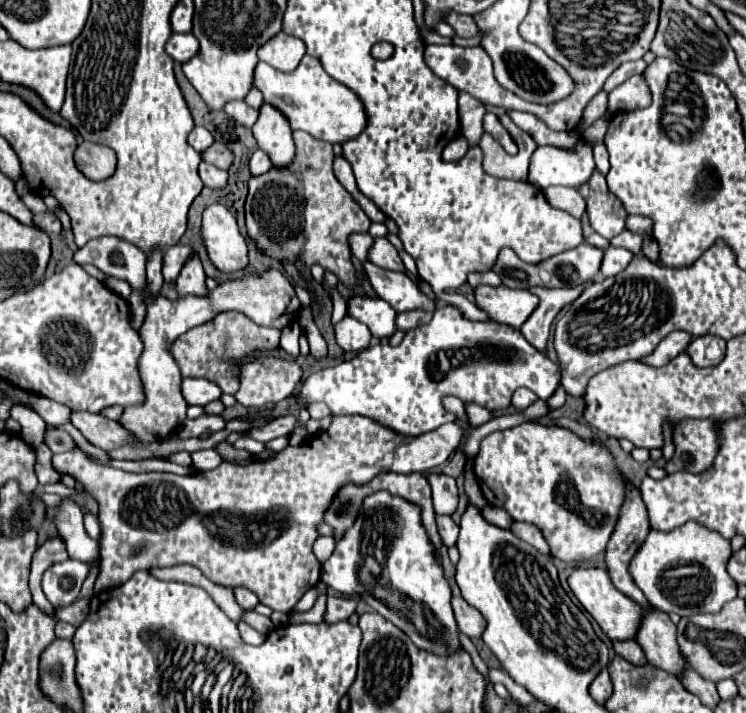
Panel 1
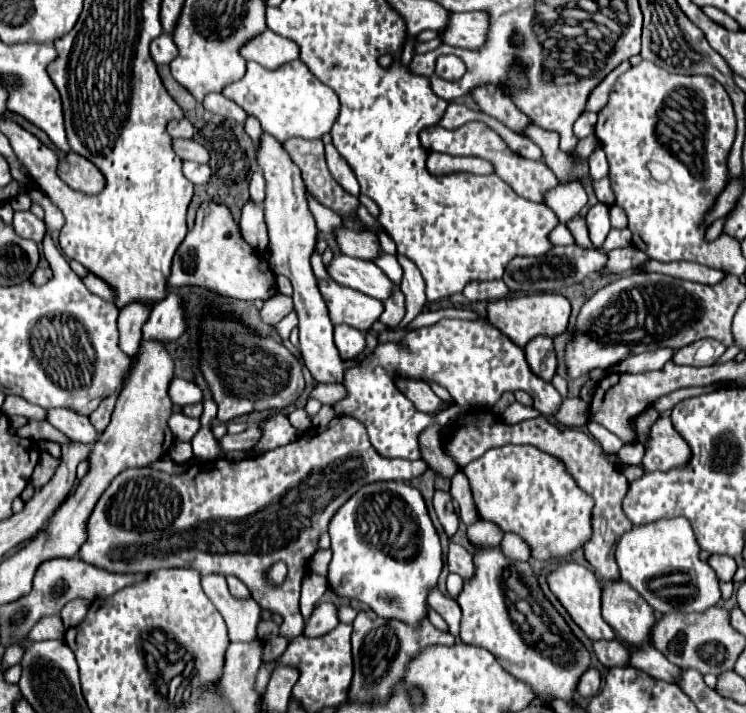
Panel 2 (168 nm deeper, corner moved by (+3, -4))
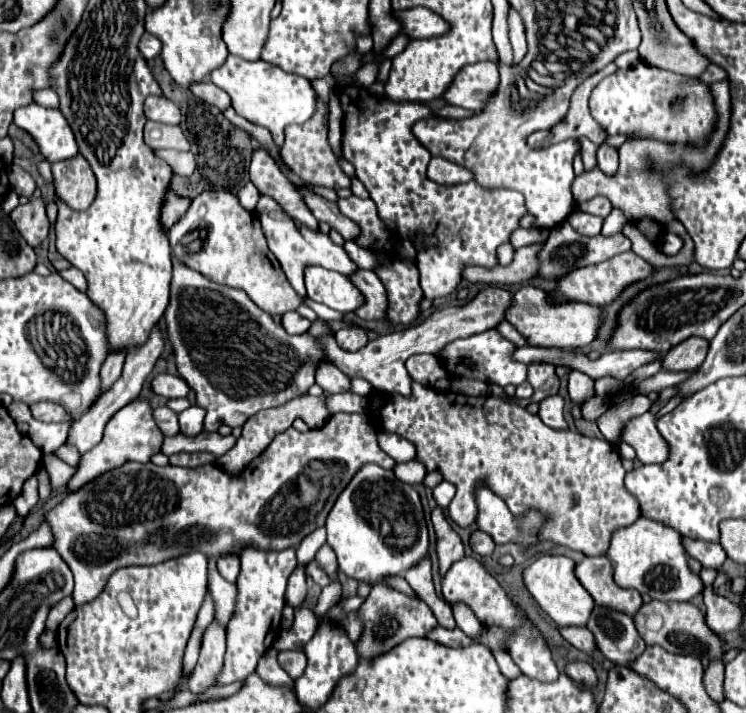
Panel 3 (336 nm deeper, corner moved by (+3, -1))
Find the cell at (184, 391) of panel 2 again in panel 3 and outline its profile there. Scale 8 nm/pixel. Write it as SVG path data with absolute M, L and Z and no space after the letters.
M156 375L152 381L152 391L166 397L166 399L180 399L180 397L188 397L190 387L182 377Z

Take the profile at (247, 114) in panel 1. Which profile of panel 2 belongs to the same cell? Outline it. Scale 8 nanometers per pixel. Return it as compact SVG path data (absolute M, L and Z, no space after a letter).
M208 94L208 98L204 98L202 104L212 114L220 114L220 116L230 118L230 120L236 120L240 124L244 124L244 120L246 120L244 110L240 110L240 106L236 106L236 102L224 98L222 94Z

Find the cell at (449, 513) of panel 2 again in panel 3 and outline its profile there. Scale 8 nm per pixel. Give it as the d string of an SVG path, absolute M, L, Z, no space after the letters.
M436 507L432 511L432 523L436 529L436 537L438 537L438 549L436 551L438 551L438 559L440 559L440 573L444 575L456 559L464 557L464 547L462 547L460 535L448 523L442 507Z

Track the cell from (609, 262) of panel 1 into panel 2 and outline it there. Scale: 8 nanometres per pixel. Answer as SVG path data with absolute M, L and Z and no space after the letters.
M648 260L642 270L646 272L662 272L668 276L676 276L676 278L684 278L684 280L692 280L692 282L702 282L702 284L716 284L722 282L722 278L726 276L722 270L716 268L708 268L702 264L694 264L694 262L656 262L656 260Z

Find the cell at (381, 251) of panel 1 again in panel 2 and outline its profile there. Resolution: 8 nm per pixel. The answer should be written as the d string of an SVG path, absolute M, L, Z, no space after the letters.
M340 226L340 228L334 228L334 236L340 250L348 256L374 260L376 254L380 252L380 244L374 232L368 232L368 230L356 232L356 230L348 230L346 226Z

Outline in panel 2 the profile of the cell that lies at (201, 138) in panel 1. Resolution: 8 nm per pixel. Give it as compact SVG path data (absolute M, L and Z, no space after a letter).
M188 118L172 120L172 122L168 122L168 134L172 138L192 138L194 136L194 126L188 122Z

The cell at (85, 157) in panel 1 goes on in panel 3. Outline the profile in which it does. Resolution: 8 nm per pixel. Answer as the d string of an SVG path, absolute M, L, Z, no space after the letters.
M82 155L52 163L52 175L58 197L62 197L72 209L84 211L92 205L96 197L96 177Z

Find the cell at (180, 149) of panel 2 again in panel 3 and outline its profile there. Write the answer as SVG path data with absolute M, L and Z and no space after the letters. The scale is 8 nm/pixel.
M148 121L144 127L144 141L152 149L176 149L190 151L190 141L180 127L168 127L162 123Z

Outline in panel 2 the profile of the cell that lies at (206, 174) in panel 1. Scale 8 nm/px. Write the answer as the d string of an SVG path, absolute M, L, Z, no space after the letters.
M186 160L182 166L182 172L192 184L206 184L210 178L210 166L208 164L196 164L196 162Z

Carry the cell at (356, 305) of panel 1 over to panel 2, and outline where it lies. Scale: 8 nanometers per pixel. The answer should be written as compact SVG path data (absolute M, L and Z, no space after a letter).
M318 280L318 290L330 310L334 324L348 324L366 332L382 314L384 306L358 290L340 286L334 280Z

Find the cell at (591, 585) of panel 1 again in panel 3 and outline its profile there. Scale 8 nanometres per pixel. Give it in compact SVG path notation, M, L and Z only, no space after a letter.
M542 555L530 567L524 569L524 583L528 591L534 595L542 611L558 625L558 627L586 627L588 619L594 611L592 595L582 587L582 583L574 575L576 563L564 555Z

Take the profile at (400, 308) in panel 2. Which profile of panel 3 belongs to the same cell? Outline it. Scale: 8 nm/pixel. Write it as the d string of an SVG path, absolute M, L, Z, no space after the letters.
M360 269L360 275L356 275L356 279L350 279L350 281L356 283L356 287L366 297L364 307L360 307L360 311L356 311L356 315L360 319L366 319L366 321L386 319L386 315L388 315L388 293L386 293L386 287L380 281L380 277L374 271Z

